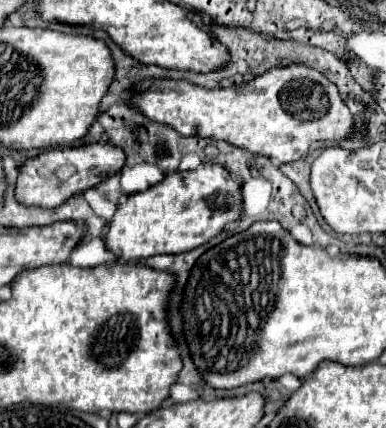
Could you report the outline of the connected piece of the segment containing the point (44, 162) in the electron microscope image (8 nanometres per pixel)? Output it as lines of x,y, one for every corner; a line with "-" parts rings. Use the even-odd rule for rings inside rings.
96,142
88,146
74,146
74,148
54,148
46,150
34,158
28,158
20,170
16,180
16,198
24,206
42,206
42,208
56,208
66,202
70,196
80,194
88,188
94,188
108,176
116,174
124,166
124,152
108,142

